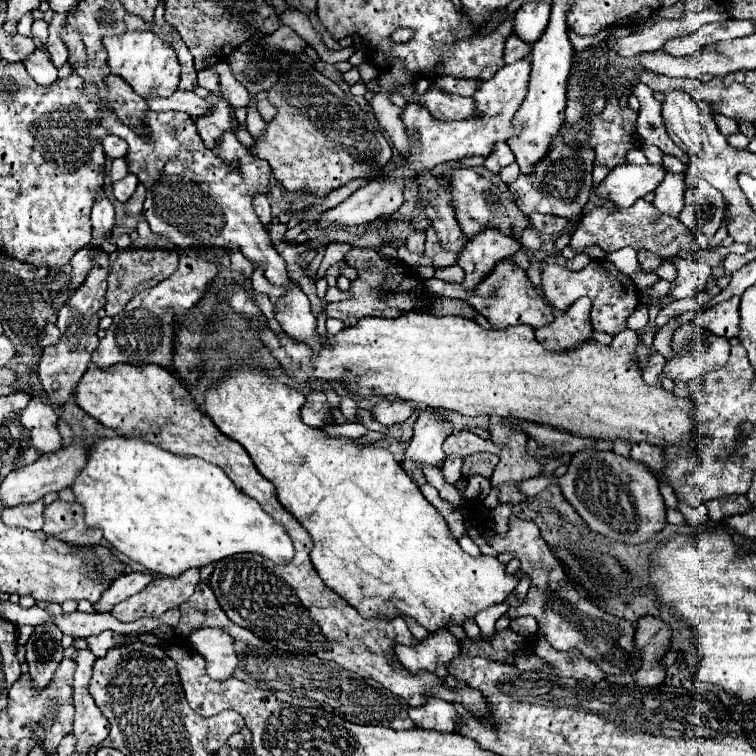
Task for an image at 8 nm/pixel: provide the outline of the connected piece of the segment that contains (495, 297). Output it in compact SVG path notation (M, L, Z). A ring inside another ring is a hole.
M510 258L500 260L496 264L496 268L474 290L466 290L460 282L428 278L426 292L442 294L448 298L460 298L460 300L468 302L496 328L508 328L508 326L518 326L518 324L528 324L532 328L540 328L554 320L554 308L540 296L540 290L528 280L526 270L518 268L518 264L514 264L514 260L510 260Z

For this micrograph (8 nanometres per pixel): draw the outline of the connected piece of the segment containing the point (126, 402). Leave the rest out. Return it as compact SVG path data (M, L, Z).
M90 364L74 392L76 404L100 424L116 428L122 434L140 432L144 438L154 444L162 444L170 452L204 458L220 466L240 492L260 504L260 474L248 452L238 442L216 430L212 420L194 406L188 390L170 370L156 364L116 364L112 368L98 368L96 364Z

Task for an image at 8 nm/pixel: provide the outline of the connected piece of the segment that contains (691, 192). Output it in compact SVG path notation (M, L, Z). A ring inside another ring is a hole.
M700 182L694 188L686 188L686 206L680 212L680 220L696 232L714 236L724 218L724 196L708 182Z

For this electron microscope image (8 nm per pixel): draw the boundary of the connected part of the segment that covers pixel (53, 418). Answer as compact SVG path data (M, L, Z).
M34 396L32 402L20 414L22 426L30 428L32 444L40 454L52 454L62 448L62 436L58 432L58 416L56 412L46 406L40 396Z

